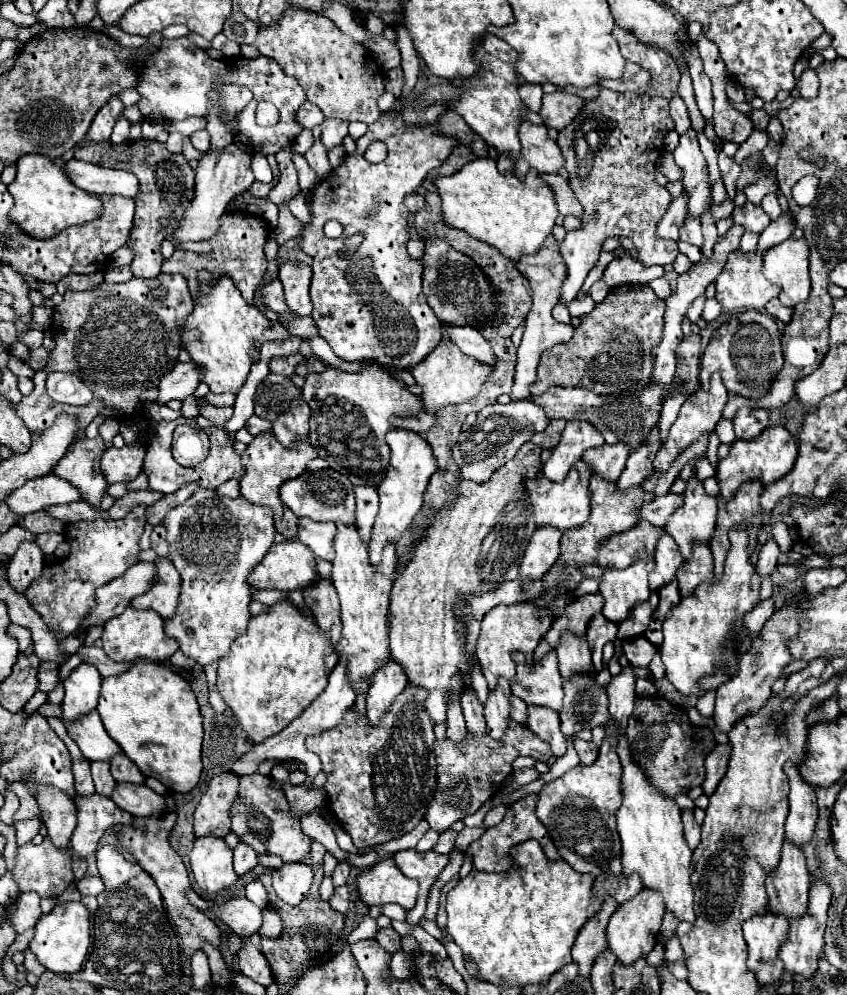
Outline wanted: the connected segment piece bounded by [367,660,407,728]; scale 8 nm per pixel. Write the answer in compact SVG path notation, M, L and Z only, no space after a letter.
M393 660L373 674L367 692L367 718L373 728L379 726L383 714L387 714L387 708L403 692L405 686L407 686L407 676Z

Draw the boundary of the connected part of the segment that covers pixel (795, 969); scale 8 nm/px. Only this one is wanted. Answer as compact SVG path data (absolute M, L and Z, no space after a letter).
M813 880L811 888L809 888L809 906L807 906L807 914L799 920L791 920L789 922L789 938L787 942L781 946L779 950L779 958L785 964L785 970L791 976L803 976L803 978L813 978L815 970L817 970L817 962L823 956L823 934L825 934L825 926L827 926L827 910L831 904L831 888L825 882Z

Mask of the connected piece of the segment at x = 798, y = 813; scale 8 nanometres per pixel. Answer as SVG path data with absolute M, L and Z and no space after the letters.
M787 762L785 774L789 778L789 816L785 822L785 838L793 844L803 848L815 832L817 824L817 802L815 802L815 790L803 778L799 776L799 770Z

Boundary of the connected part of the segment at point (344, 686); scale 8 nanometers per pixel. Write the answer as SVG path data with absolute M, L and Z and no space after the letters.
M343 660L343 662L339 662L339 664L333 668L333 672L329 674L329 684L327 684L327 688L323 690L323 694L321 694L311 706L307 706L307 710L305 710L299 718L295 718L283 732L275 734L273 738L267 738L267 740L261 742L261 744L255 744L239 762L233 764L231 772L235 772L237 776L253 774L253 772L257 770L257 764L263 762L263 760L269 760L269 758L277 758L277 760L297 760L297 762L303 762L303 764L307 766L307 768L305 768L307 778L304 786L309 788L315 776L321 772L321 762L319 762L319 756L303 756L303 742L305 742L305 738L335 728L335 726L343 720L345 712L353 706L353 702L355 702L355 692L351 690L351 684L349 684L349 680L347 680L347 676L345 676L345 660Z

